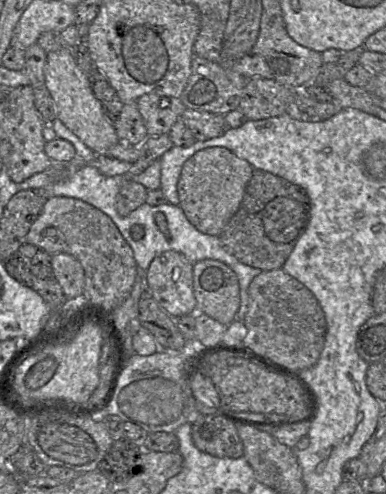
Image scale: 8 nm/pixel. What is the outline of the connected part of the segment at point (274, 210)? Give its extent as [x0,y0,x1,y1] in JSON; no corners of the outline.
[219,170,311,271]

